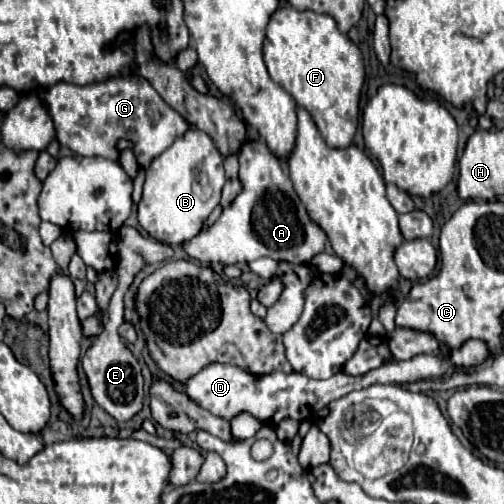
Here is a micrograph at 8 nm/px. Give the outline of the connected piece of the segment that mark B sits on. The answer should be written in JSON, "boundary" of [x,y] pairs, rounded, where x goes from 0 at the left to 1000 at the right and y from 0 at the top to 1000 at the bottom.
{"boundary":[[[377,254],[349,282],[310,310],[290,337],[282,397],[274,401],[274,440],[313,480],[357,488],[381,476],[405,448],[413,425],[437,405],[437,377],[448,361],[440,310],[421,274]]]}

